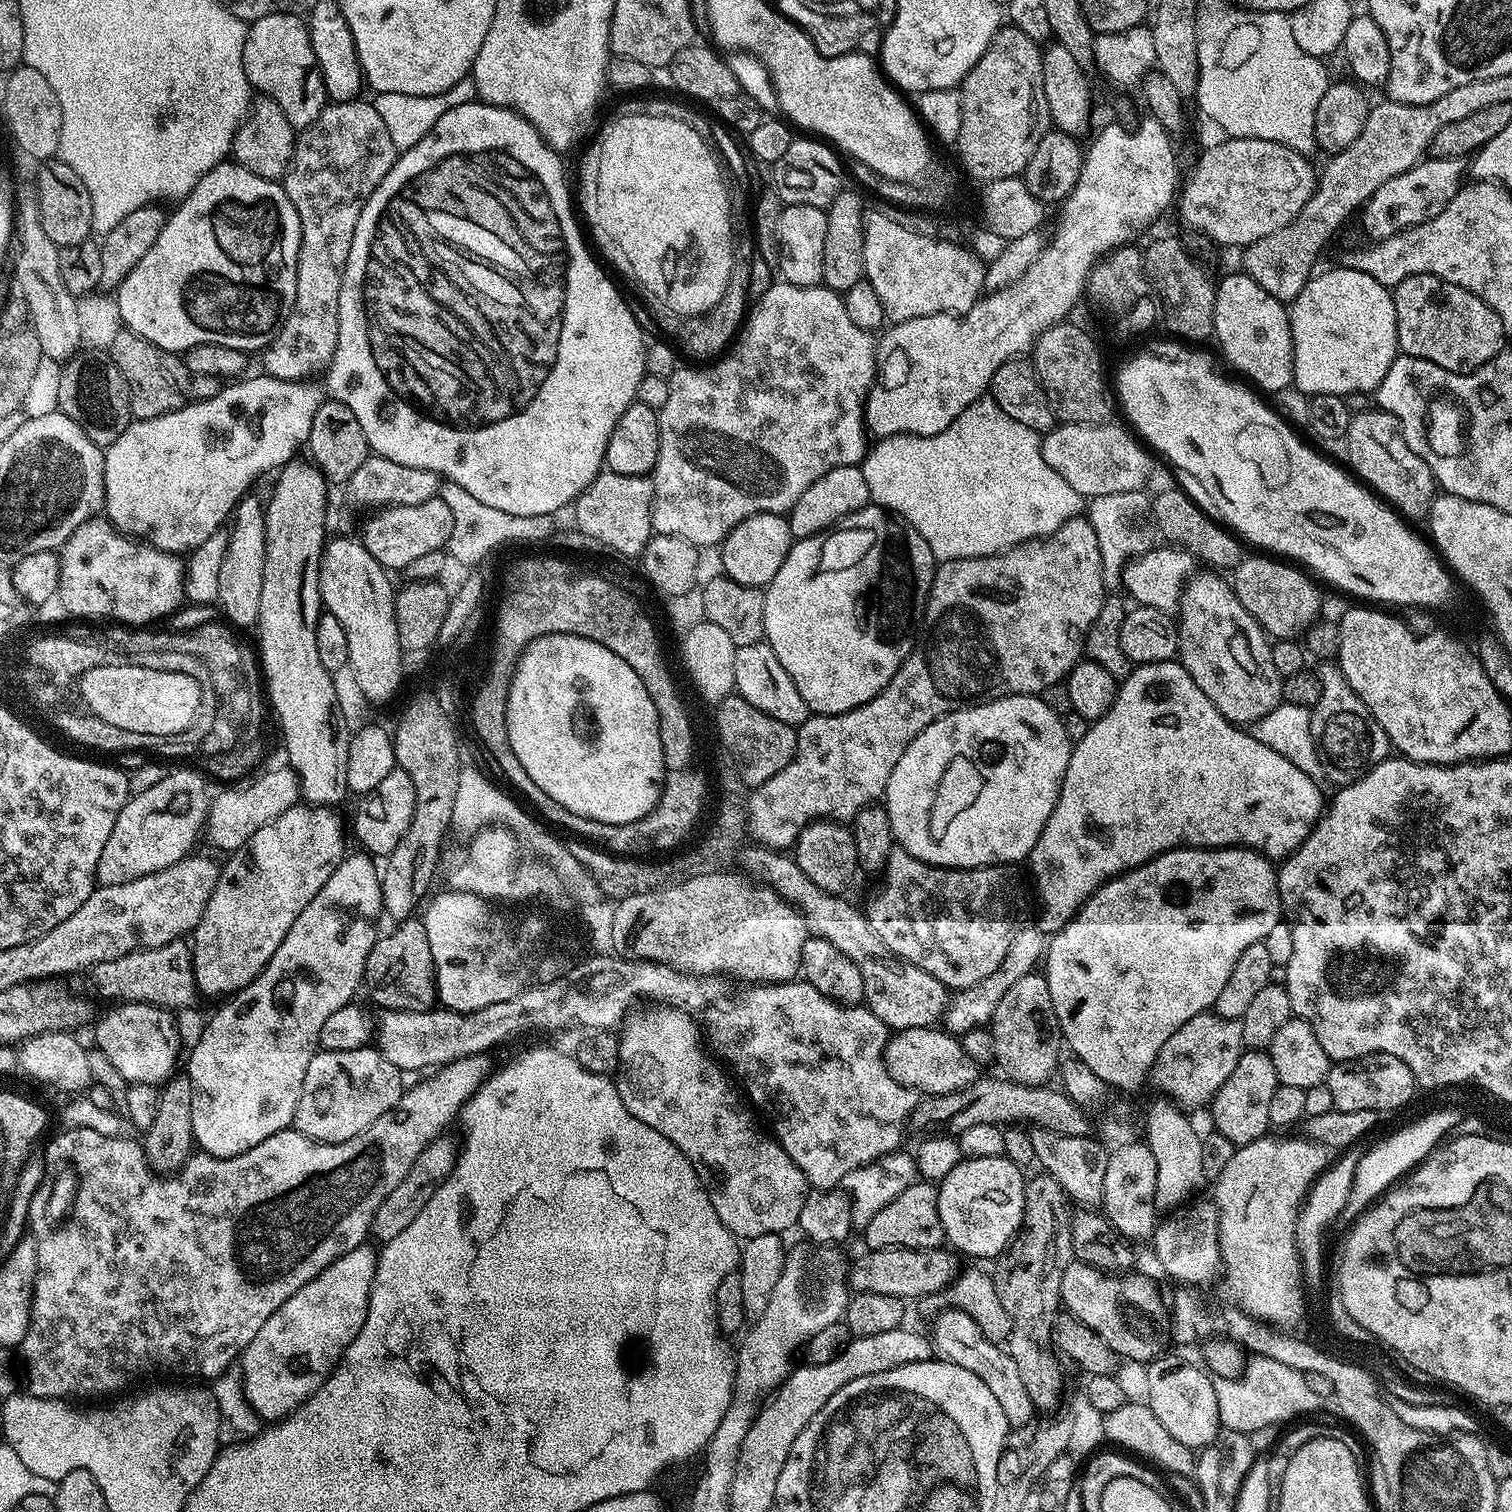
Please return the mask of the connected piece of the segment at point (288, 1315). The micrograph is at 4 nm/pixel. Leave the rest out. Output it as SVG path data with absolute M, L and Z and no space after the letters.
M361 1246L350 1250L345 1256L326 1266L322 1274L306 1282L306 1286L298 1290L298 1294L291 1296L281 1308L270 1314L270 1318L266 1318L266 1326L262 1326L262 1330L258 1330L258 1334L254 1334L254 1338L244 1348L244 1393L249 1406L255 1410L261 1421L282 1421L303 1406L326 1383L358 1330L362 1330L366 1322L378 1259L377 1249L368 1247Z

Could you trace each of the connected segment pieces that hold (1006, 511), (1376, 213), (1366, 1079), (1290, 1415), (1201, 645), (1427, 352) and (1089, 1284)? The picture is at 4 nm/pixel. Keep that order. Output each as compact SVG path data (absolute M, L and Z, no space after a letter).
M981 398L975 400L966 410L962 410L962 414L958 414L958 418L954 418L954 422L950 422L950 426L946 426L946 430L942 430L938 434L933 436L886 436L879 442L873 443L862 461L866 486L870 486L872 500L879 507L895 514L903 523L914 526L914 530L918 530L918 534L922 534L922 538L926 538L937 561L992 556L996 552L1005 552L1006 549L1014 548L1017 544L1024 544L1028 540L1053 536L1067 520L1071 520L1081 511L1082 497L1073 490L1070 482L1066 482L1066 478L1062 478L1054 470L1050 470L1050 466L1046 466L1046 458L1042 458L1040 449L1041 439L1041 433L1030 430L1030 426L1022 426L1022 422L1014 422L1014 418L1010 418L1010 414L1006 414L1006 410L1002 410L1002 406L998 406L990 398Z
M1431 158L1421 159L1410 170L1390 178L1370 197L1359 213L1358 221L1364 227L1369 241L1385 240L1400 232L1401 228L1413 228L1446 210L1450 198L1454 198L1456 191L1462 187L1466 176L1466 164L1463 159Z
M1370 1054L1353 1060L1341 1060L1333 1063L1328 1070L1326 1083L1334 1098L1334 1109L1337 1112L1350 1110L1370 1110L1377 1114L1392 1112L1395 1108L1404 1108L1418 1092L1418 1085L1410 1066L1394 1054Z
M1252 1356L1239 1376L1217 1379L1215 1386L1220 1423L1229 1432L1255 1434L1259 1428L1292 1420L1322 1404L1322 1397L1310 1390L1304 1372L1290 1370L1290 1366L1282 1366L1282 1362L1274 1362L1274 1358L1265 1356Z
M1203 571L1189 579L1180 596L1178 660L1230 723L1251 726L1282 702L1282 677L1274 670L1272 644L1246 606L1238 602L1231 583L1215 571Z
M1414 274L1398 282L1391 293L1396 315L1396 347L1405 356L1422 358L1426 362L1434 362L1434 366L1447 372L1463 374L1490 362L1506 347L1502 318L1498 318L1498 314L1494 314L1494 310L1490 310L1482 298L1470 294L1470 290L1462 286L1454 286L1430 274Z
M1078 1259L1066 1266L1062 1274L1062 1286L1060 1287L1061 1305L1071 1314L1075 1320L1081 1320L1094 1334L1098 1334L1110 1346L1110 1350L1116 1352L1117 1357L1128 1360L1144 1360L1151 1362L1165 1355L1167 1344L1170 1344L1170 1328L1166 1323L1166 1300L1160 1297L1156 1284L1148 1276L1132 1276L1136 1274L1113 1274L1103 1272L1101 1268L1095 1268L1084 1264Z

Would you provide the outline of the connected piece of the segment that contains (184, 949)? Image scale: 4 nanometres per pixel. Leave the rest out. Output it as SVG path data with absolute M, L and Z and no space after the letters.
M183 939L171 940L157 948L144 948L117 960L95 964L90 976L108 1002L154 1004L157 1008L188 1008L198 1000L196 974L192 969L192 949Z

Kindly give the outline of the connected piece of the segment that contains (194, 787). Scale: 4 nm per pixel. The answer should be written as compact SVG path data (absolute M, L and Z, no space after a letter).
M169 771L157 785L143 790L142 793L129 795L126 806L122 806L122 814L118 814L118 822L110 834L110 842L106 842L106 847L102 850L102 858L98 860L96 879L101 885L125 884L146 874L166 870L195 849L192 847L195 846L196 839L201 839L205 831L210 803L210 791L208 792L207 786L204 785L205 777L197 772Z

